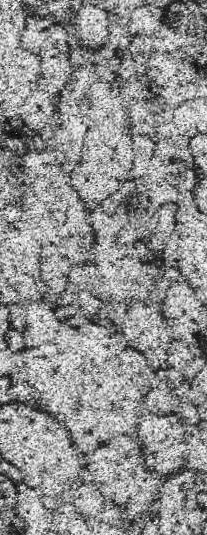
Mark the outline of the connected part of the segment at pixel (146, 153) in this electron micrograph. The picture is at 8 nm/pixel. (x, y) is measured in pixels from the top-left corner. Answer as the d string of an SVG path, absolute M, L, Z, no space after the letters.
M133 136L133 144L135 144L135 164L131 170L131 178L141 178L153 152L153 140L147 136Z

